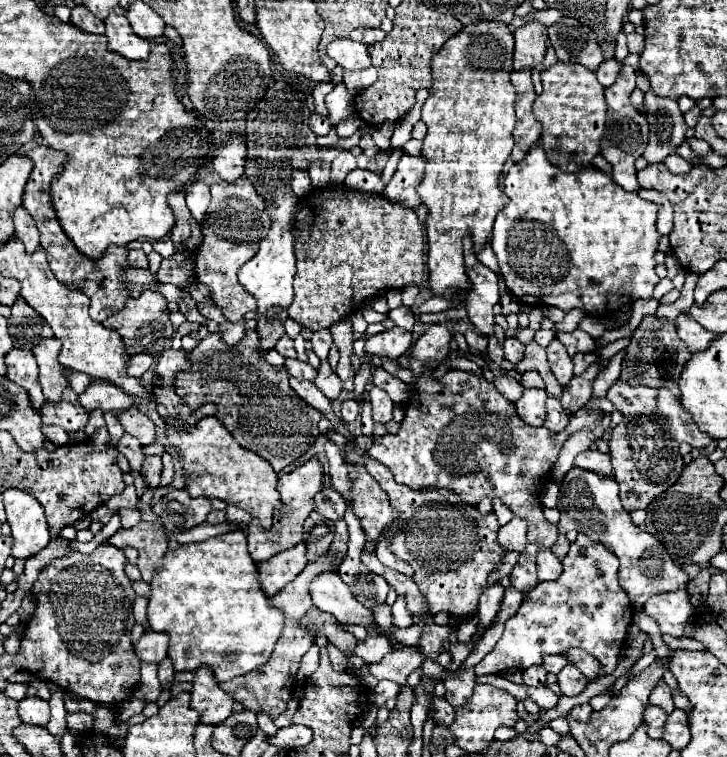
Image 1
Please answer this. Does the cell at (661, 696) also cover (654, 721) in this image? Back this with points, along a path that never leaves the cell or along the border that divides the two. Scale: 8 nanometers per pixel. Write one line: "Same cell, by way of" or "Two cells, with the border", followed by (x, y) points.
Two cells, with the border (649, 703), (651, 705), (656, 705), (657, 707), (660, 707), (663, 711), (665, 711), (665, 713), (667, 713), (668, 716)

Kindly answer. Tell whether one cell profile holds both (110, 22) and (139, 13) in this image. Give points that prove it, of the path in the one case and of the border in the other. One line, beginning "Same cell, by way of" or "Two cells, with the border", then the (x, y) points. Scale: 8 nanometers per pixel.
Two cells, with the border (126, 14), (128, 22), (131, 24), (132, 30), (135, 32), (135, 35), (138, 35), (140, 38), (152, 42)

